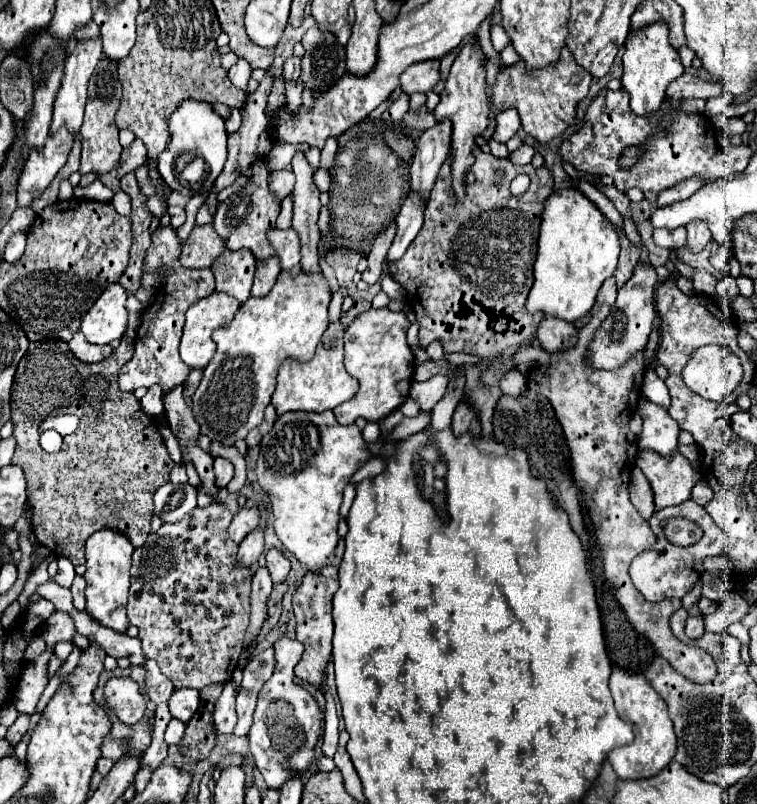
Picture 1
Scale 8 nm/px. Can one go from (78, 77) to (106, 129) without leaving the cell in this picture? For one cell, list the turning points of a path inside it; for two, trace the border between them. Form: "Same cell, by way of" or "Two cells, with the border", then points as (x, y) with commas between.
Two cells, with the border (79, 138), (82, 130), (82, 125), (84, 122), (88, 85), (90, 79), (93, 77), (94, 71), (97, 69), (100, 59), (103, 56)

